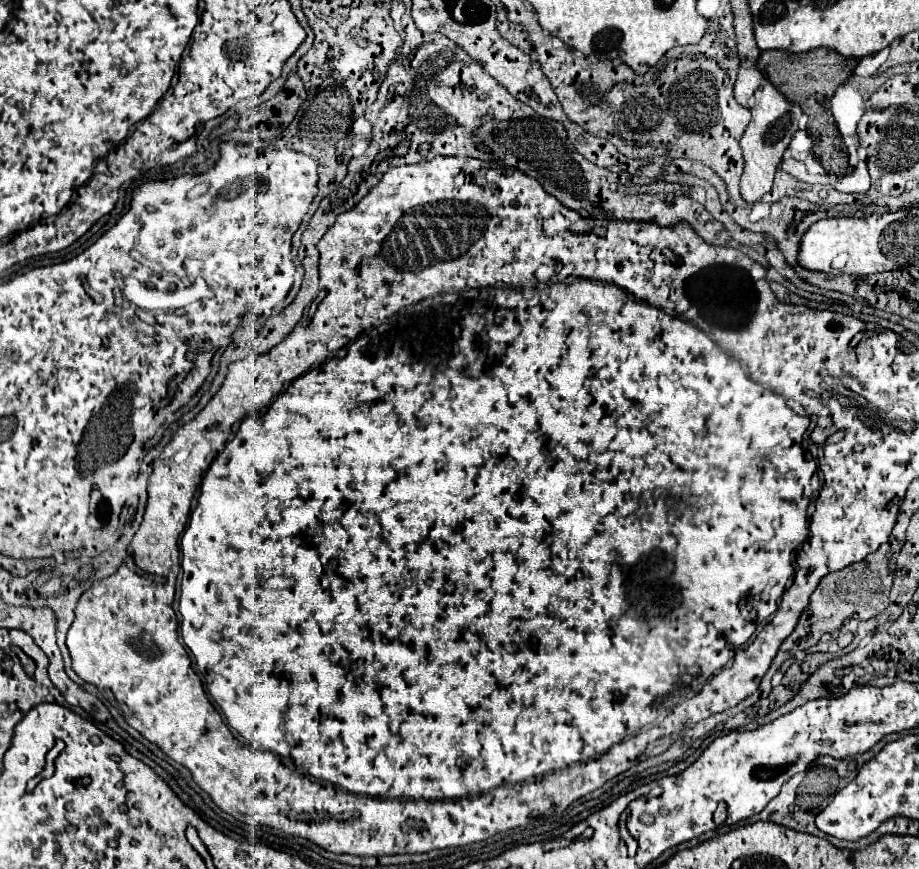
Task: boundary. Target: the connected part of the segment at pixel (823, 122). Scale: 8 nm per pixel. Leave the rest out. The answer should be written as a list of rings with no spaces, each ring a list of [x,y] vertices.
[[[819,48],[803,54],[785,50],[763,50],[757,62],[759,68],[765,72],[767,80],[771,84],[777,84],[779,92],[785,94],[793,104],[799,104],[803,112],[809,116],[809,134],[813,136],[813,152],[827,174],[847,172],[845,168],[849,162],[849,154],[843,146],[843,138],[833,120],[831,96],[835,94],[837,86],[841,86],[853,74],[857,62],[859,62],[857,58],[845,58],[829,48]]]

